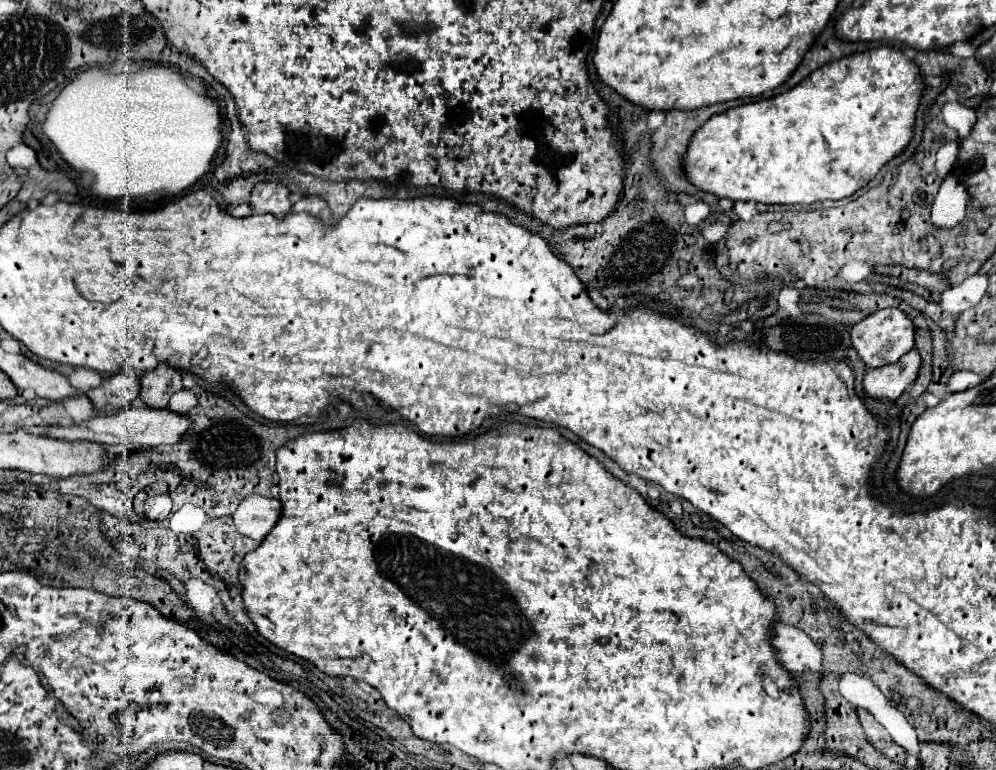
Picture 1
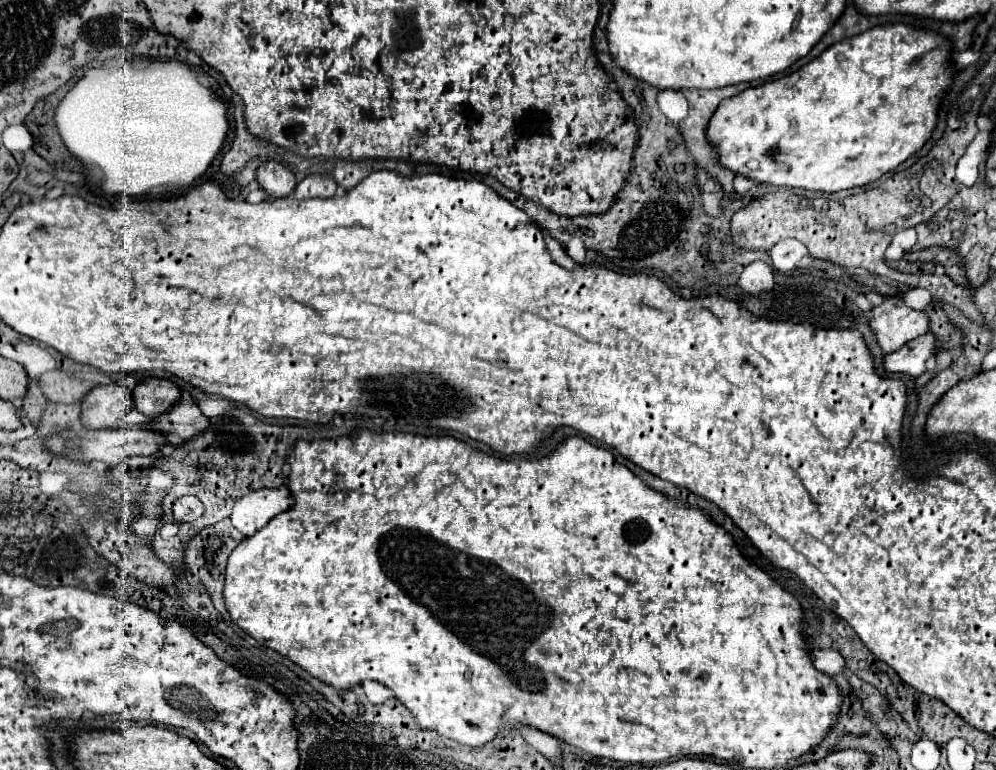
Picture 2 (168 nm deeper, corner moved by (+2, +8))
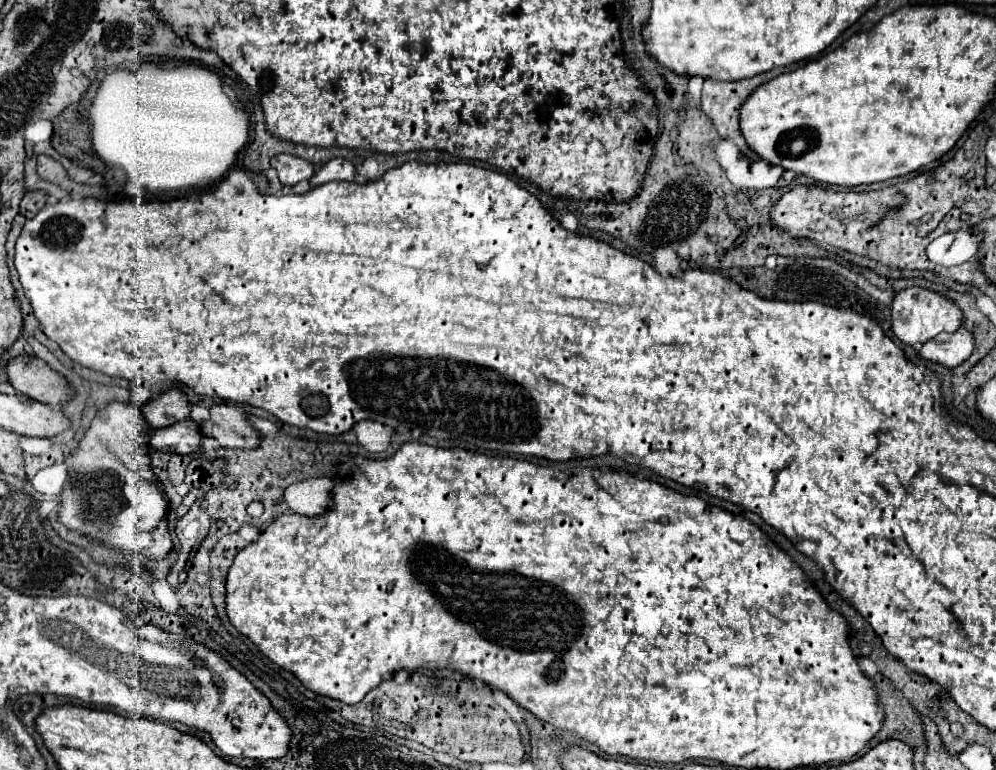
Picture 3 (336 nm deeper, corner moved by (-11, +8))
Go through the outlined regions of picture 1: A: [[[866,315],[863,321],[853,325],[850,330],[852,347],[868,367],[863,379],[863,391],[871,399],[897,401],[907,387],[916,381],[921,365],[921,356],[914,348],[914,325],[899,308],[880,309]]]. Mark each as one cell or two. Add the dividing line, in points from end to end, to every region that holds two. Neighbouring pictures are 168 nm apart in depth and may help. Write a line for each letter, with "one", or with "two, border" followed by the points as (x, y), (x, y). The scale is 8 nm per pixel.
A: two, border (913, 348), (905, 352), (894, 362), (868, 368)

